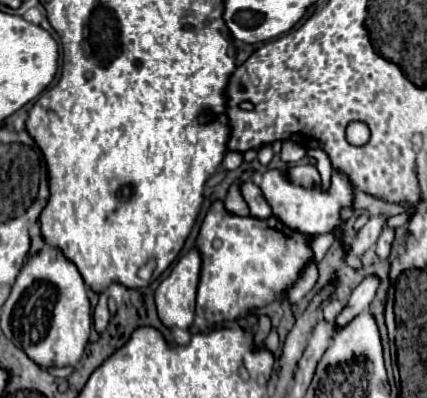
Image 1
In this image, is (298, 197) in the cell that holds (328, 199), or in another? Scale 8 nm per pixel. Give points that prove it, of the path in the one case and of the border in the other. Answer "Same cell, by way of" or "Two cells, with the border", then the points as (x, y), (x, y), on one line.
Same cell, by way of (315, 207)

